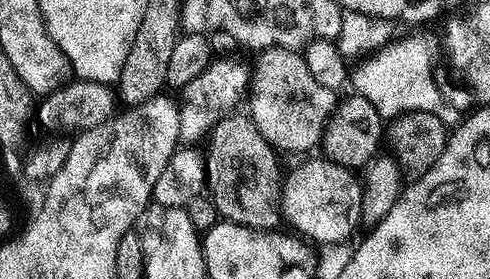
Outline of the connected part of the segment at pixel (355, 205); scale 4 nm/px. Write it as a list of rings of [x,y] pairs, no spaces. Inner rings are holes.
[[[328,159],[305,161],[293,174],[284,178],[281,186],[279,212],[286,222],[294,225],[302,238],[321,245],[337,245],[353,233],[356,225],[362,224],[362,182],[351,169]]]

